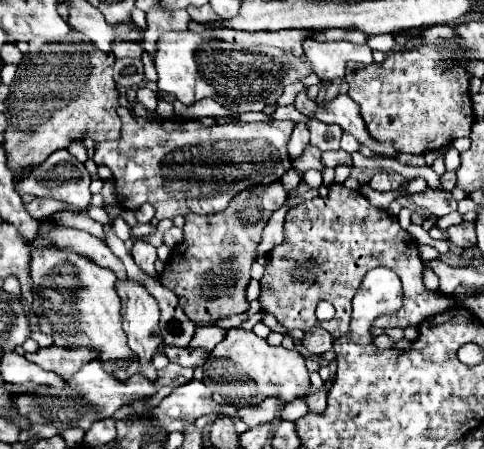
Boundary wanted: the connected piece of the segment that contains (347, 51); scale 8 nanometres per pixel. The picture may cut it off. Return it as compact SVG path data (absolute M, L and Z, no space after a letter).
M307 39L307 41L303 41L303 51L309 57L313 71L325 81L331 81L335 77L343 77L345 65L349 61L359 61L363 65L373 63L369 45L355 45L349 41L319 43L319 41Z

